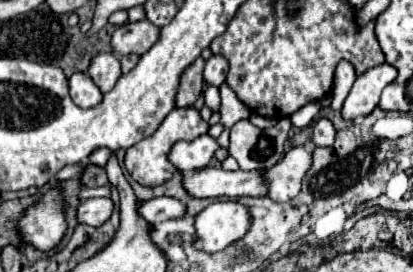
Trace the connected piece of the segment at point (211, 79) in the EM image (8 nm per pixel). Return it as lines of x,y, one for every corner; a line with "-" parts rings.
212,56
206,62
206,68
204,68
204,80
206,80
206,84
220,86
220,84
224,84
226,74
228,74
228,60
224,56

